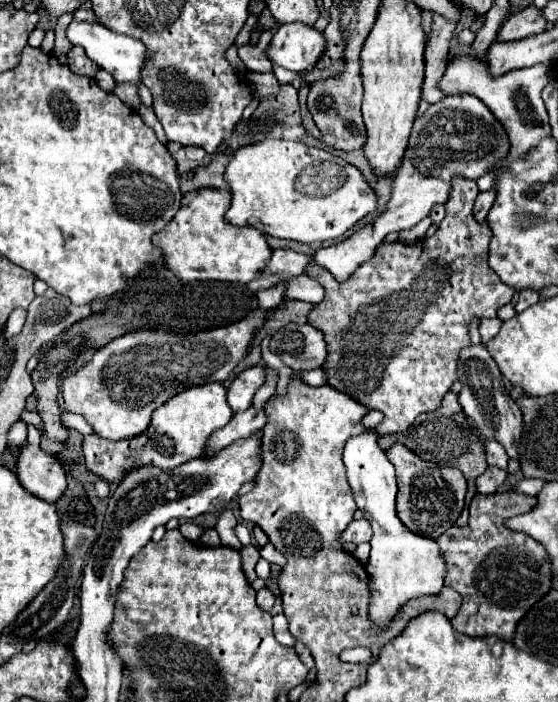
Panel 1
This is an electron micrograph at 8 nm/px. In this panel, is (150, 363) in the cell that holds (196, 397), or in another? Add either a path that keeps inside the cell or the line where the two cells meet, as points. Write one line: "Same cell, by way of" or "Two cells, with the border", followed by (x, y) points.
Two cells, with the border (148, 430), (153, 412), (163, 406), (165, 402), (168, 402), (173, 396), (195, 386), (202, 386), (213, 382), (223, 383)

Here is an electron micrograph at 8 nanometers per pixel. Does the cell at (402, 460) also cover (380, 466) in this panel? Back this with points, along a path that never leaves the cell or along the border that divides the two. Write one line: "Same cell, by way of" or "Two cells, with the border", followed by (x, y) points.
Two cells, with the border (386, 451), (389, 462), (393, 464), (396, 470), (398, 486), (396, 497), (397, 514), (401, 522), (411, 532), (425, 537)

